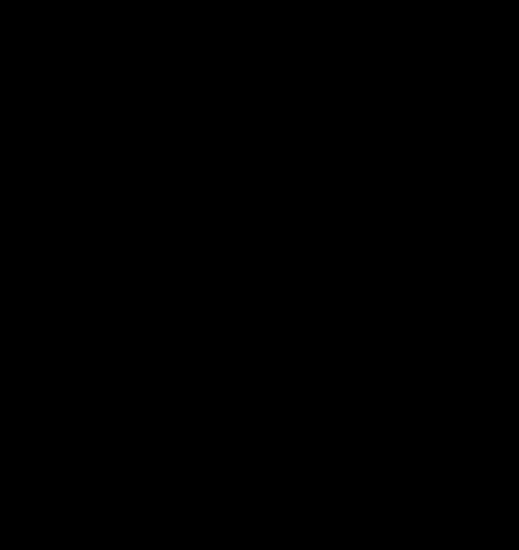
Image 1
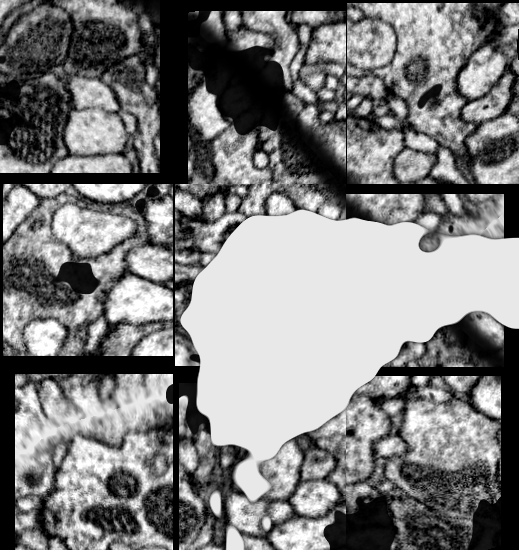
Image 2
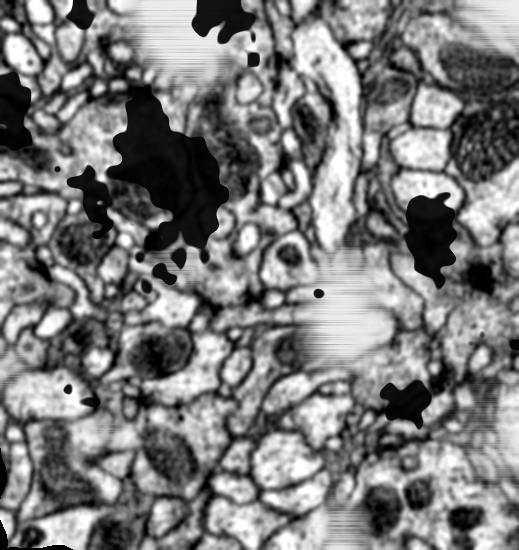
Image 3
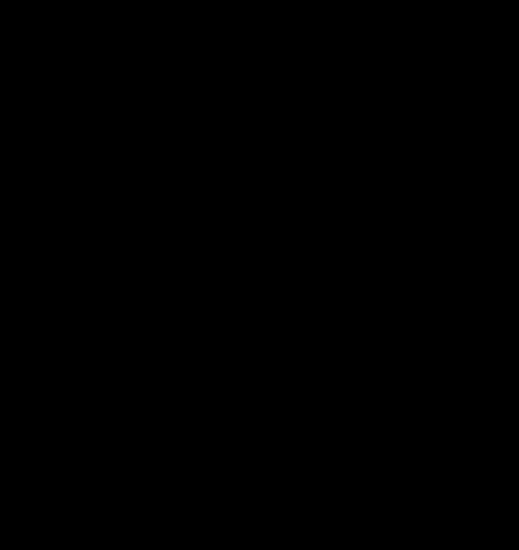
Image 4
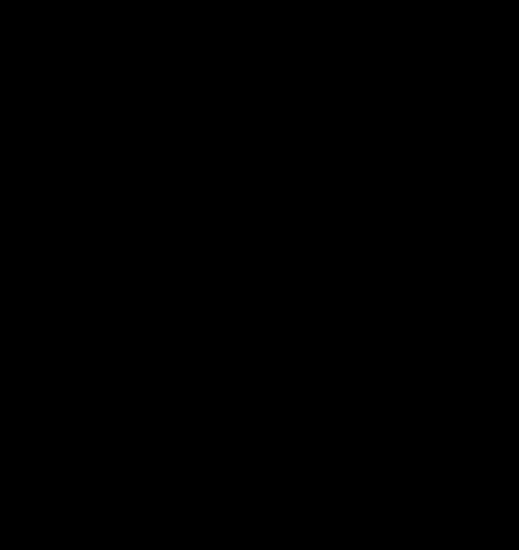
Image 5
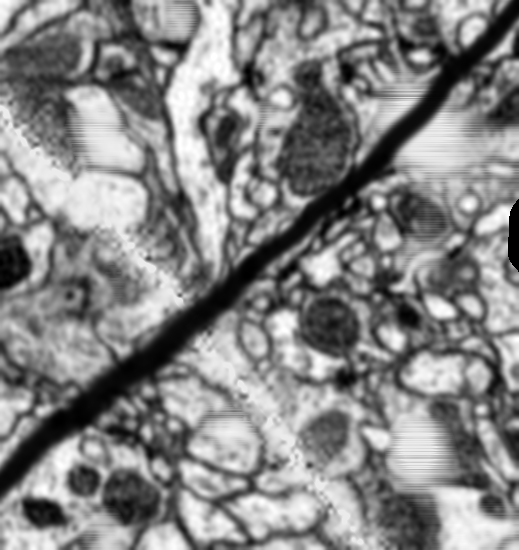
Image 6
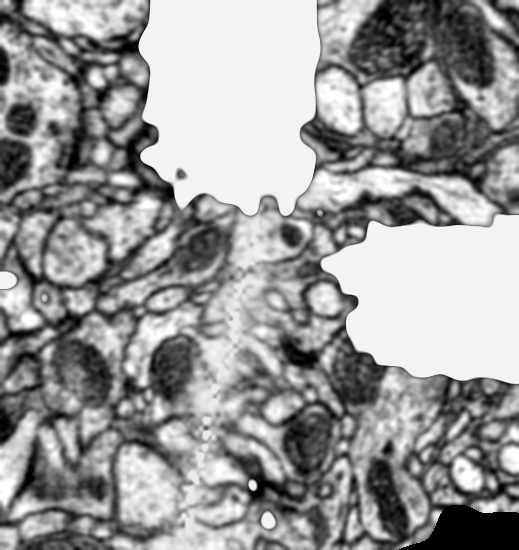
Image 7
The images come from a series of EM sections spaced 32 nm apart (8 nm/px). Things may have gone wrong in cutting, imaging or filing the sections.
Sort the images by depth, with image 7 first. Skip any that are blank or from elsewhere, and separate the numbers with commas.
7, 3, 6, 2

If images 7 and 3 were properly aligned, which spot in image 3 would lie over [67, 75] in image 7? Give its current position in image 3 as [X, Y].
[459, 450]

